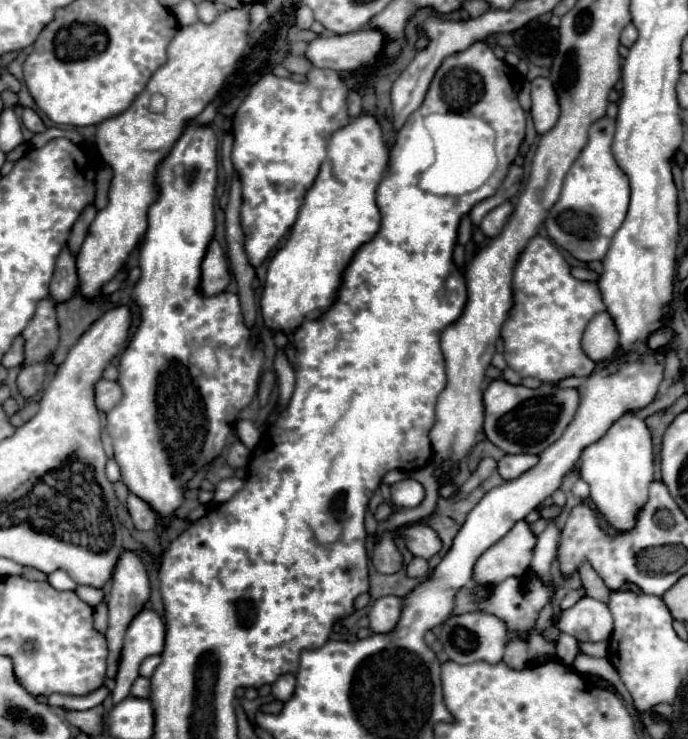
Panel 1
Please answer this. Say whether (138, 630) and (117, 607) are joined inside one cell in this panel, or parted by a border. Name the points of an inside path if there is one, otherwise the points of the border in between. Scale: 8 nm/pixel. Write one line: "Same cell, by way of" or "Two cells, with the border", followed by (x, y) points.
Two cells, with the border (115, 677), (117, 675), (118, 662), (122, 659), (121, 649), (123, 648), (123, 639), (127, 627), (143, 610), (143, 607), (146, 606)

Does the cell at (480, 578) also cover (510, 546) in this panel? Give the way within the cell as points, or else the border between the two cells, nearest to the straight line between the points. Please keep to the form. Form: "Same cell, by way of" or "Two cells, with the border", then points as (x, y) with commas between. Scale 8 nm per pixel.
Same cell, by way of (491, 556)

